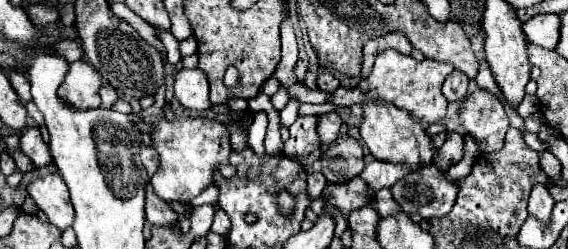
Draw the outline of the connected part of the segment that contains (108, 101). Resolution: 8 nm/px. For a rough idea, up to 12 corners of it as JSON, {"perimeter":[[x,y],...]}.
{"perimeter":[[110,84],[100,88],[102,106],[118,102],[118,92]]}

